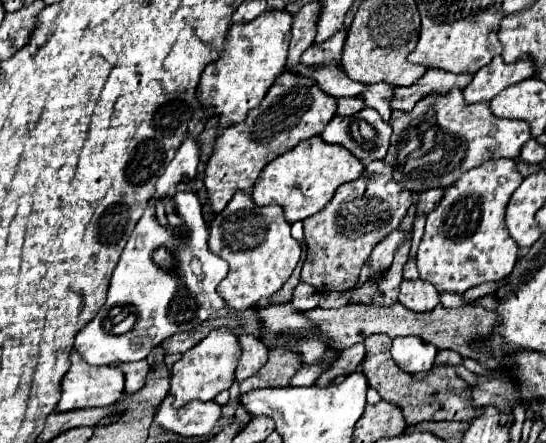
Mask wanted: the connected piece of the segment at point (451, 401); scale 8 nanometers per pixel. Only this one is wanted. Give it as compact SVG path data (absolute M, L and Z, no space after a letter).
M373 334L363 340L365 358L361 368L367 376L371 388L375 388L385 402L391 402L403 410L405 422L409 426L425 422L425 420L471 420L475 416L475 408L471 408L471 400L467 400L467 386L455 374L453 366L435 368L425 380L415 380L413 374L403 372L391 358L392 339L386 334Z

